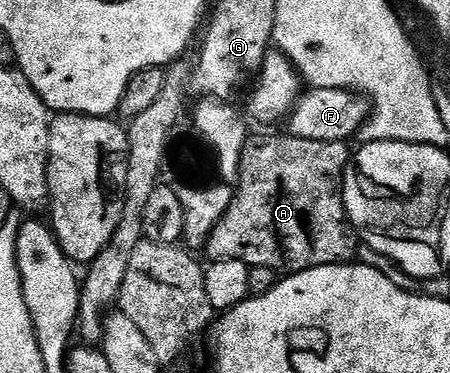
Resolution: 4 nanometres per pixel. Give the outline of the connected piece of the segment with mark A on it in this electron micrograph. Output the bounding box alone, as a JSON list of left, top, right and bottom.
[205,132,361,276]

